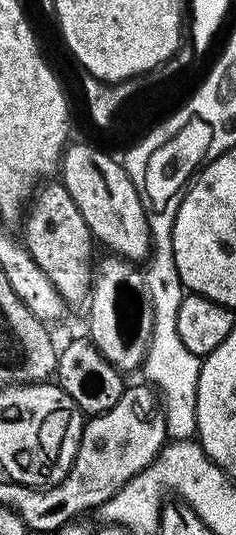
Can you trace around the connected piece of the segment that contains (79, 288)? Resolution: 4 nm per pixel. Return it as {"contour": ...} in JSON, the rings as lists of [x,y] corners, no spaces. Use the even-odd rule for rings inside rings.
{"contour":[[[61,182],[45,184],[33,193],[29,201],[28,211],[24,216],[24,243],[36,266],[40,266],[44,274],[48,274],[52,286],[56,286],[62,299],[67,305],[74,306],[89,297],[92,283],[90,255],[93,254],[94,248],[96,249],[96,244],[90,235],[88,222],[84,222],[84,214],[80,214],[76,202],[72,202],[72,194],[68,194],[66,185]]]}

